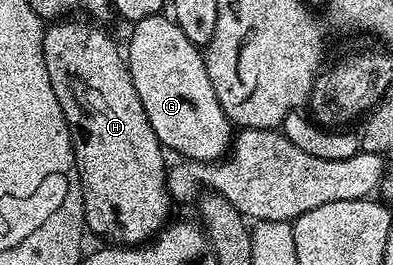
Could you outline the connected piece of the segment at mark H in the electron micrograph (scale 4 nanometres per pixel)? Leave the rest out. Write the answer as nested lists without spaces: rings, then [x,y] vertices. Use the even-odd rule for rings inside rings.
[[[61,18],[56,22],[50,23],[45,29],[45,37],[43,38],[43,58],[47,62],[47,74],[51,78],[51,90],[55,90],[55,98],[59,98],[59,106],[63,106],[63,114],[67,118],[69,123],[69,133],[73,139],[73,153],[75,154],[75,162],[77,163],[77,169],[79,170],[79,178],[81,179],[81,189],[83,190],[83,202],[85,203],[85,227],[90,233],[93,232],[97,236],[102,236],[102,241],[108,242],[113,246],[140,246],[153,239],[162,228],[166,227],[170,223],[171,217],[169,217],[169,207],[171,207],[171,201],[169,199],[169,191],[165,185],[165,177],[167,175],[167,163],[165,164],[165,156],[167,157],[166,149],[162,148],[159,138],[155,134],[155,130],[151,130],[151,122],[147,122],[147,110],[143,110],[143,102],[139,102],[139,94],[135,94],[135,82],[131,82],[131,74],[129,73],[129,66],[126,57],[117,49],[117,44],[100,28],[100,23],[94,22],[89,18],[81,18],[85,20],[69,20],[73,18]]]

